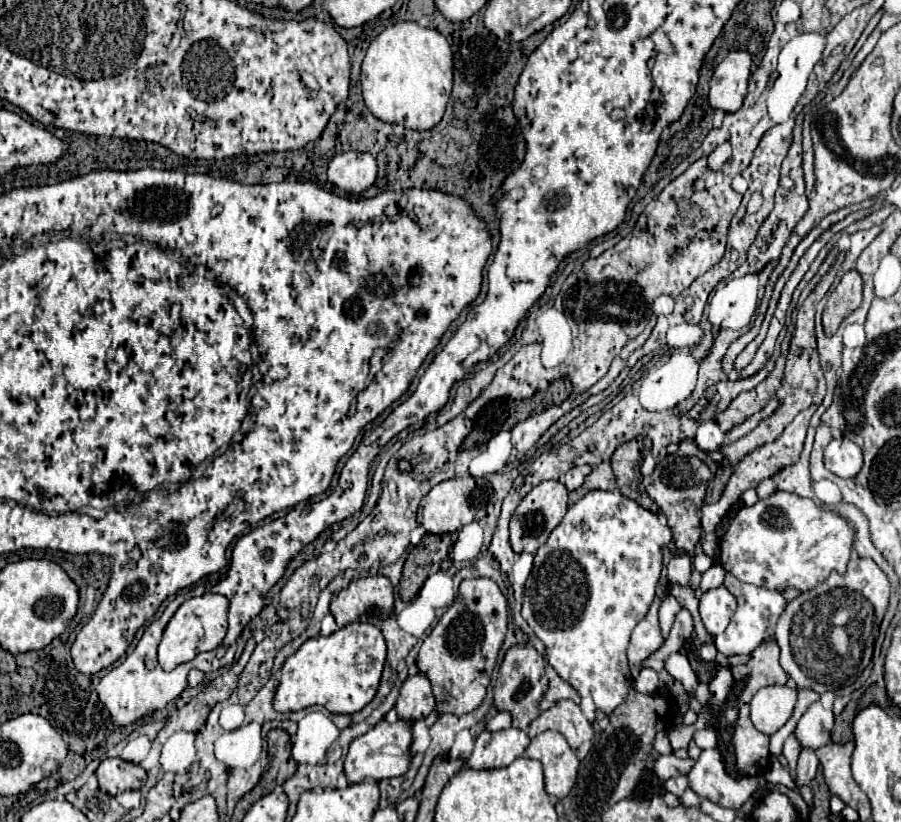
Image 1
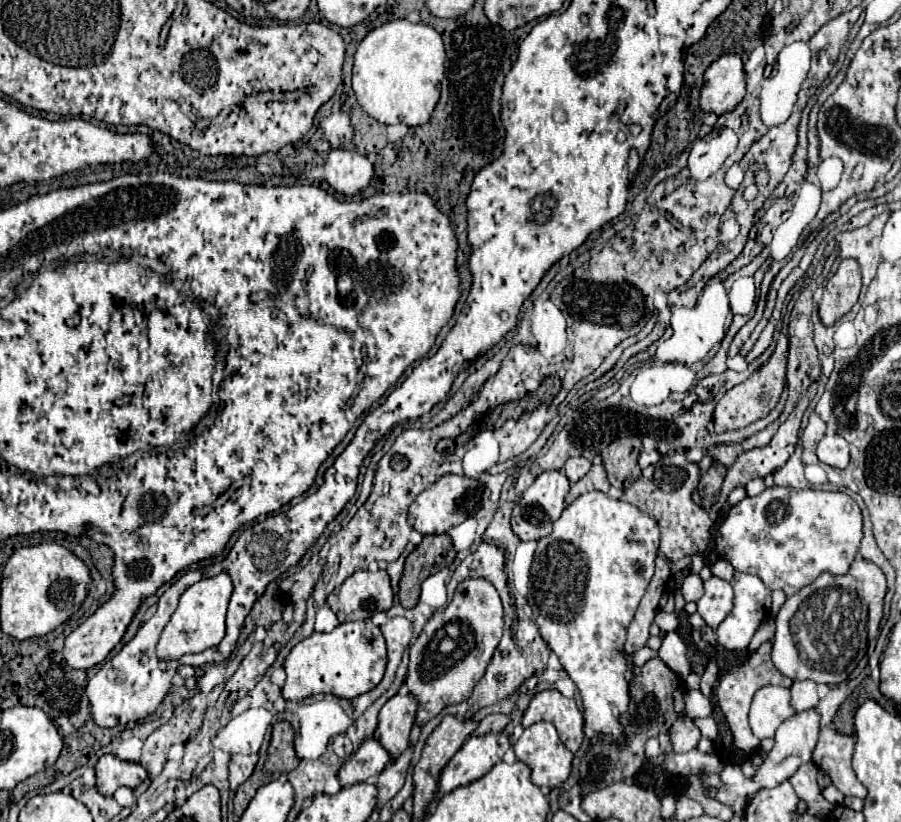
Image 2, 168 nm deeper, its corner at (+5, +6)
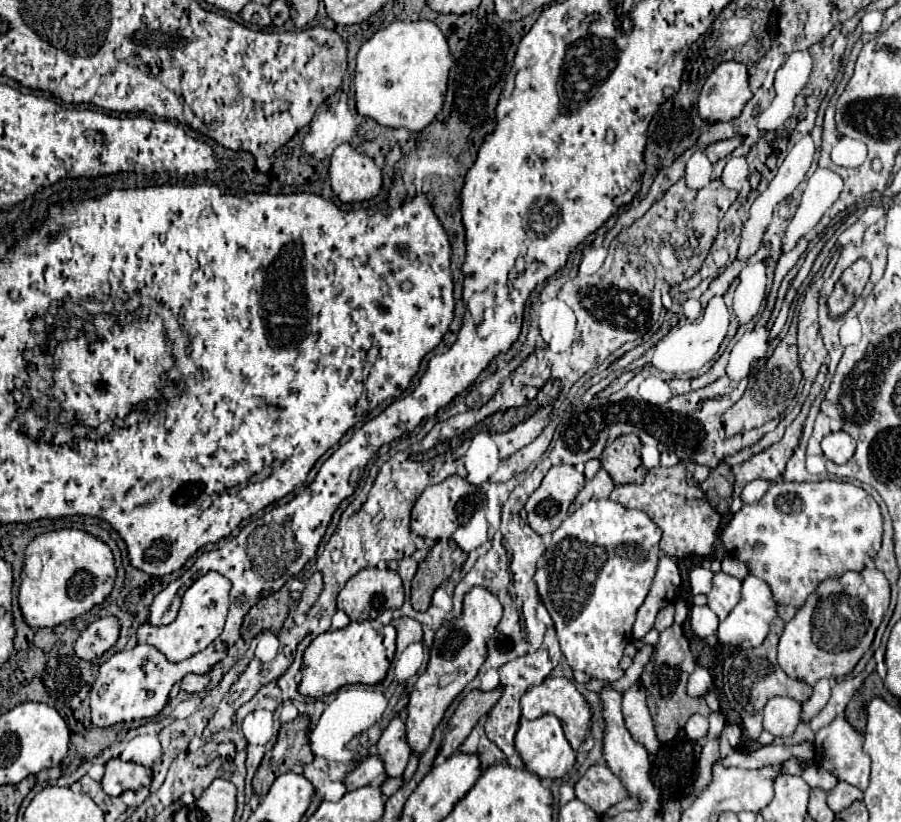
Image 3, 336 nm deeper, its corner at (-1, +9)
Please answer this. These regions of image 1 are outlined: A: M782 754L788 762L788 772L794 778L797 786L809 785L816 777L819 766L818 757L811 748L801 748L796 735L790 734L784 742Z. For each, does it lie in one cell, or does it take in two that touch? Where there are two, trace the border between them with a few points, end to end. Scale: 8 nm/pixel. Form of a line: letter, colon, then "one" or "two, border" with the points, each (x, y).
A: two, border (801, 748), (797, 755), (794, 778)

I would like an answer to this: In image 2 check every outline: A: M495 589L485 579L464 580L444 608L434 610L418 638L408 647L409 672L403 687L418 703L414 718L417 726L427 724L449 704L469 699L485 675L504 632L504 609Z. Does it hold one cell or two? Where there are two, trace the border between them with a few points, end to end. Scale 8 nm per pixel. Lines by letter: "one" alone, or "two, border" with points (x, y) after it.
A: one

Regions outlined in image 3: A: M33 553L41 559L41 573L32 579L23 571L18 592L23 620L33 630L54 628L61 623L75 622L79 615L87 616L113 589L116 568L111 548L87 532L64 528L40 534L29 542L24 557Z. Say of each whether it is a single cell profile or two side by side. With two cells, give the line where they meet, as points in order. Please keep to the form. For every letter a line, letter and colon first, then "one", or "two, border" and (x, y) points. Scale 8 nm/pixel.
A: one

